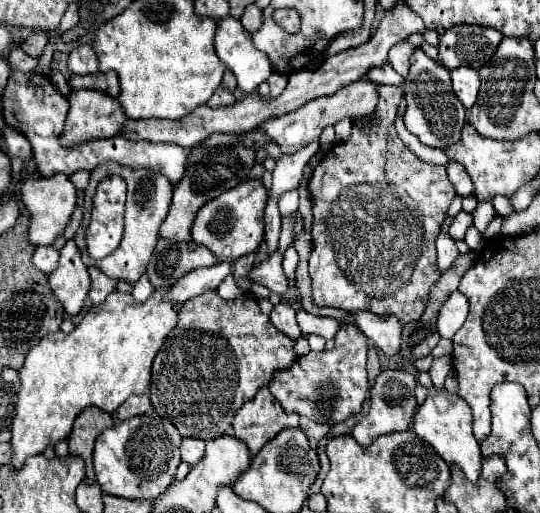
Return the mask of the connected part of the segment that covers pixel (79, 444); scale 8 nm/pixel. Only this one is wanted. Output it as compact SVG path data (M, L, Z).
M95 407L83 409L79 413L79 417L75 419L73 431L67 441L69 441L69 453L79 455L85 461L85 469L87 469L85 481L95 481L93 443L95 443L97 435L101 433L101 429L105 429L111 423L113 423L113 417L109 413L105 413L103 409L95 409Z

